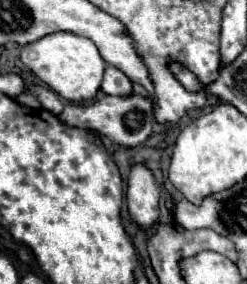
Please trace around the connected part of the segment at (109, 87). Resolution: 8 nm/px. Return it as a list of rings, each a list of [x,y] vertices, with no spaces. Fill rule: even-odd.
[[[106,66],[104,80],[102,80],[102,92],[110,96],[128,96],[132,92],[132,82],[122,70],[116,70],[114,66]]]

